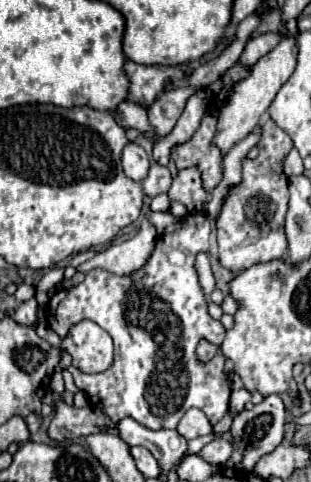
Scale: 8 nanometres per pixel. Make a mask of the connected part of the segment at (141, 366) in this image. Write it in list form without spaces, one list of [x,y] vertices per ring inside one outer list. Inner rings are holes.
[[[196,212],[196,214],[186,214],[180,222],[182,222],[182,224],[180,224],[178,230],[174,230],[174,232],[170,232],[170,234],[162,234],[162,236],[156,240],[156,246],[154,246],[152,256],[148,258],[148,262],[146,262],[140,270],[136,270],[136,272],[132,272],[132,274],[128,274],[128,276],[116,276],[116,274],[110,274],[110,272],[106,272],[106,270],[102,270],[102,268],[94,268],[94,270],[90,270],[90,272],[86,274],[86,280],[84,280],[82,284],[74,286],[74,288],[70,288],[70,290],[58,290],[58,292],[52,296],[52,300],[48,302],[48,324],[50,324],[50,328],[52,328],[56,334],[64,336],[66,330],[68,330],[74,322],[80,322],[80,318],[88,318],[88,320],[96,322],[100,328],[104,328],[104,330],[112,336],[112,340],[114,340],[114,352],[116,352],[116,354],[114,354],[114,364],[112,364],[110,370],[106,370],[104,374],[94,374],[94,376],[90,376],[90,374],[80,374],[80,370],[72,368],[72,366],[70,366],[68,370],[70,370],[70,374],[72,374],[72,378],[74,378],[74,384],[76,384],[76,380],[78,380],[80,390],[86,392],[86,396],[88,396],[88,400],[92,402],[92,406],[100,408],[100,410],[102,410],[106,416],[110,416],[114,422],[120,422],[122,418],[134,418],[136,422],[140,422],[142,426],[146,426],[146,428],[150,428],[150,430],[162,430],[162,428],[176,428],[178,422],[180,422],[180,418],[184,416],[184,412],[186,412],[188,408],[200,408],[200,410],[208,416],[208,420],[210,420],[212,424],[216,424],[218,420],[222,420],[222,416],[228,412],[230,384],[228,384],[228,378],[224,376],[224,356],[222,356],[220,352],[216,352],[216,356],[214,356],[210,362],[200,362],[198,356],[196,356],[196,346],[198,346],[200,340],[208,340],[208,342],[212,342],[214,346],[220,346],[222,340],[224,340],[224,332],[226,332],[224,326],[222,326],[220,322],[212,320],[210,314],[208,314],[208,304],[206,304],[202,286],[200,286],[200,282],[198,282],[198,270],[196,270],[196,256],[198,256],[200,252],[208,252],[208,250],[210,250],[210,232],[212,232],[212,228],[210,228],[210,218],[208,218],[208,214],[204,214],[204,212]],[[144,396],[152,396],[152,406],[148,404],[148,400],[146,400]]]

